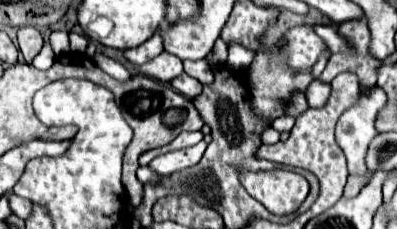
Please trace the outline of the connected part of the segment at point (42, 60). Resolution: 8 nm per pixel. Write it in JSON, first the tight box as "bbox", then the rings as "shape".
{"bbox":[32,43,54,69],"shape":[[[46,43],[42,49],[40,49],[40,53],[32,59],[32,65],[36,67],[36,69],[48,69],[52,63],[54,63],[54,53],[52,53],[52,47],[50,47],[50,43]]]}

